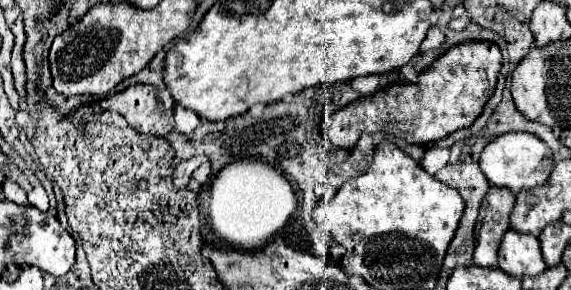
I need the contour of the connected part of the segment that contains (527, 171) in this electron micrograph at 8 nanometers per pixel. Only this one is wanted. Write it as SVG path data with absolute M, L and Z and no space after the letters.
M509 132L509 134L501 134L497 138L493 138L481 152L479 158L479 166L485 174L485 178L489 180L491 186L505 186L509 190L513 190L515 194L519 190L529 190L535 188L543 182L547 182L551 170L553 170L553 152L549 150L549 146L545 146L545 142L541 142L541 138L537 138L535 134L529 132Z

